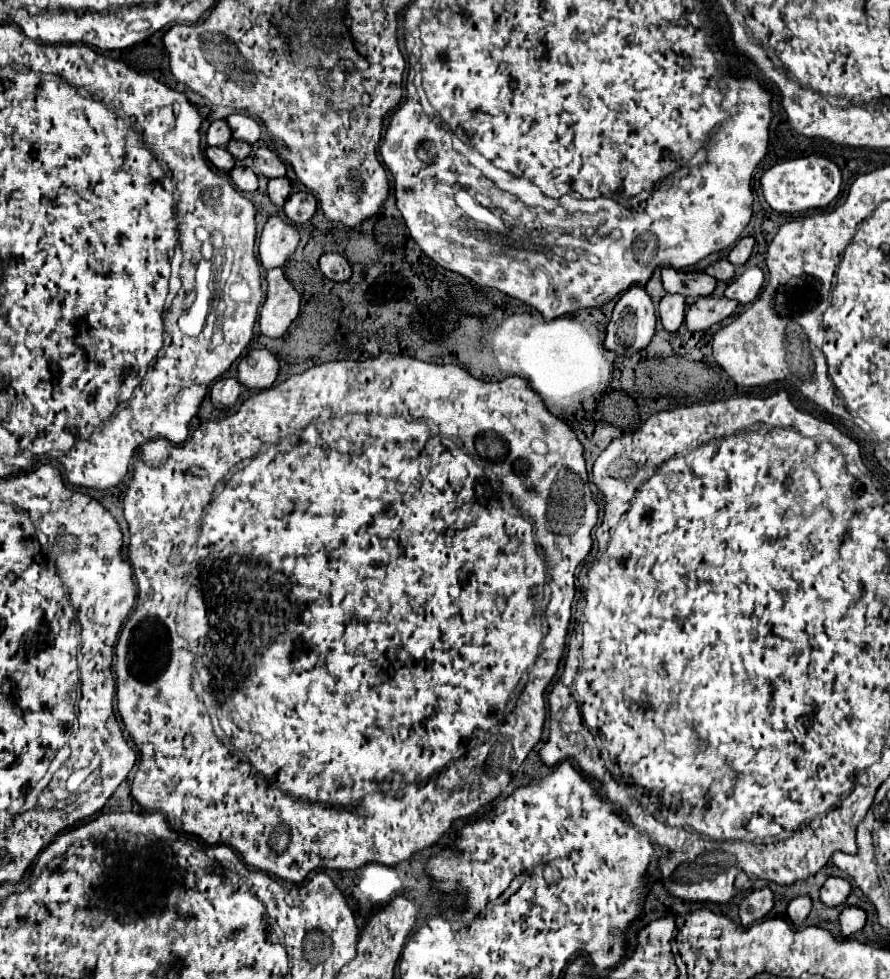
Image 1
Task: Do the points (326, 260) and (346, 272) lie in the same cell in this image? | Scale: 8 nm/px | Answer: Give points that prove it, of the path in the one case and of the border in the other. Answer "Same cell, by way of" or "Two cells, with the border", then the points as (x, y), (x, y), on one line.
Same cell, by way of (347, 269)

